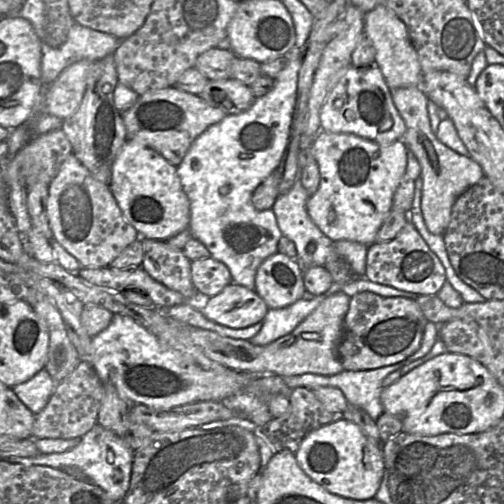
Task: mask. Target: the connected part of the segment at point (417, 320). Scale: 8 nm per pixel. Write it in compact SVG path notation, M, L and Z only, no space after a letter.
M364 291L350 298L345 315L337 355L345 370L370 370L392 365L406 359L421 346L425 325L428 320L414 299L406 297L383 297Z

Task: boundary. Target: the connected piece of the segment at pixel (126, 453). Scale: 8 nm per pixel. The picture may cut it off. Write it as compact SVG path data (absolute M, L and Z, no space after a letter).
M96 423L81 437L78 445L62 453L40 454L35 457L9 457L11 463L44 465L57 469L77 469L91 483L101 487L116 502L121 502L129 489L134 453L125 438Z

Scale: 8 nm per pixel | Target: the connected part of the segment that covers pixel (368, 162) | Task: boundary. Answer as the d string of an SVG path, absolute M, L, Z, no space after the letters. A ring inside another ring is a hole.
M322 131L311 151L320 174L319 186L306 203L313 223L332 241L375 243L380 226L392 210L393 194L406 173L408 149L403 140L379 145L350 133Z

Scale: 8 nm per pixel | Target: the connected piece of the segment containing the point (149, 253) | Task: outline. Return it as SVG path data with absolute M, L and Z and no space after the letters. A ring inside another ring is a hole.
M145 238L144 259L141 267L156 281L180 292L186 300L197 291L191 280L191 261L182 250L169 245L166 240Z

